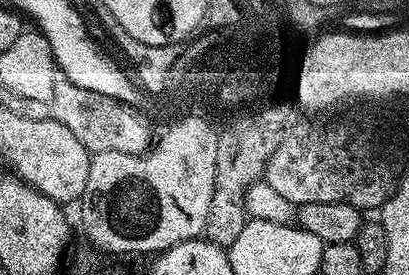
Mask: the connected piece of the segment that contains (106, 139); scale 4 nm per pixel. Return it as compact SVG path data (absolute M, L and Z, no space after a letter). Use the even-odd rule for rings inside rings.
M73 82L57 85L47 106L47 117L70 128L91 155L98 152L143 154L154 141L154 126L152 130L147 116L136 110L140 108L131 102L114 100L114 96L102 96L102 92L90 92L90 88L78 88Z

